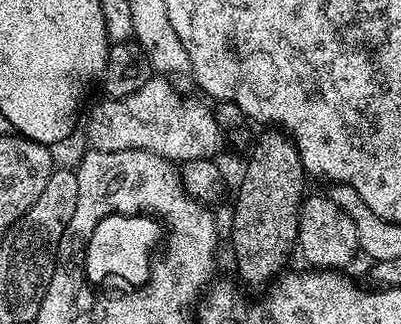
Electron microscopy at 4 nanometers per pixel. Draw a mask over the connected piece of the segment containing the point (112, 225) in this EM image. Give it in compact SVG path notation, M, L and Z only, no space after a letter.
M147 213L102 217L86 235L84 273L88 277L89 284L97 285L96 283L104 283L107 279L121 279L122 282L132 286L129 288L143 287L152 273L154 256L161 243L161 224Z

